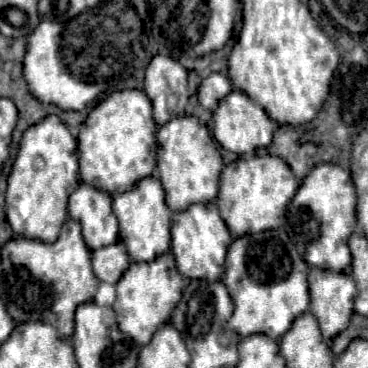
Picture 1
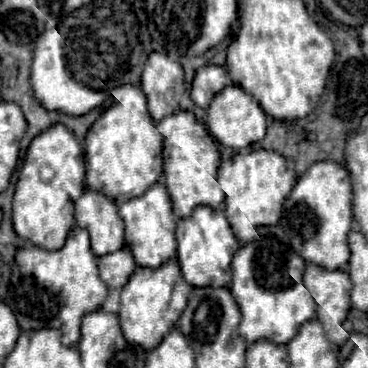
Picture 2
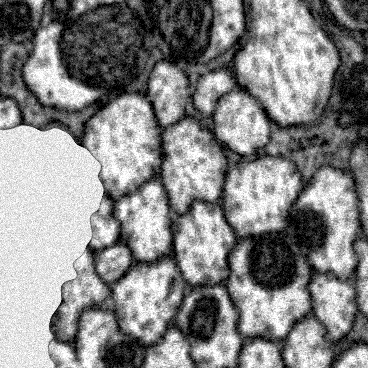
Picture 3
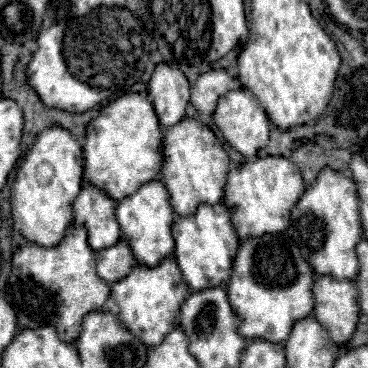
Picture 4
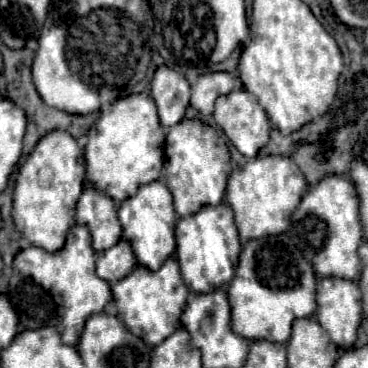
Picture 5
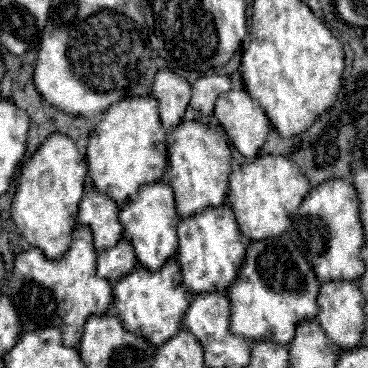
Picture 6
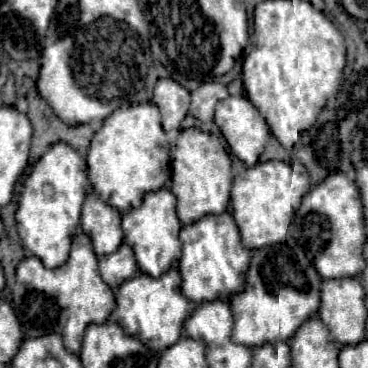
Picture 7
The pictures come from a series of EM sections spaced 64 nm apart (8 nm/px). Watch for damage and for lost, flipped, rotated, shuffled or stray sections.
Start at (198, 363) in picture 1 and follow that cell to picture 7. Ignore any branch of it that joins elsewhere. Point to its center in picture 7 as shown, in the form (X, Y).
(213, 323)

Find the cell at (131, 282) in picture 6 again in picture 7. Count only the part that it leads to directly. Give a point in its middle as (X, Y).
(150, 309)

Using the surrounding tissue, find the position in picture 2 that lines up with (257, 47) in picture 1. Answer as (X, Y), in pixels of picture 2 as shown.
(252, 41)

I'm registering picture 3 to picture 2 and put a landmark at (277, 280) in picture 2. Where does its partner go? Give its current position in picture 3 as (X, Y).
(272, 274)

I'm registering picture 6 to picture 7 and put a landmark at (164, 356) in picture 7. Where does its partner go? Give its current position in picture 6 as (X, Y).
(164, 350)

